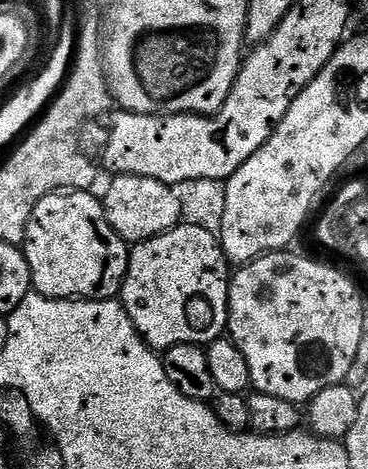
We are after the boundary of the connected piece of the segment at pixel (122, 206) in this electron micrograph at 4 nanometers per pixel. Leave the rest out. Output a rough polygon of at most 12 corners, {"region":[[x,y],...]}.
{"region":[[114,174],[105,216],[124,243],[182,222],[170,184]]}

